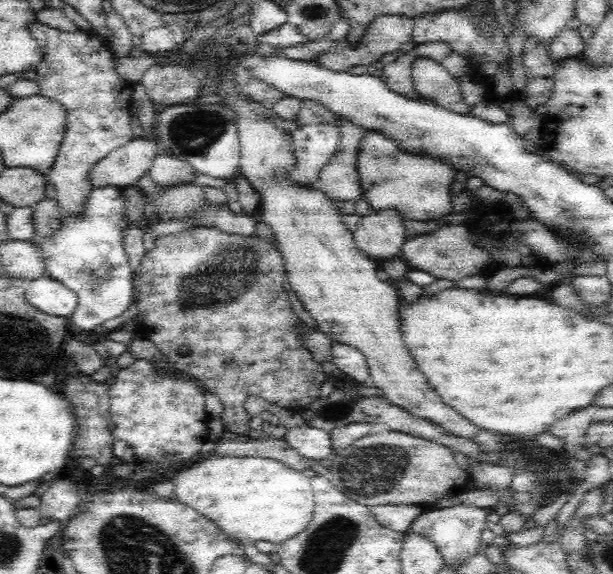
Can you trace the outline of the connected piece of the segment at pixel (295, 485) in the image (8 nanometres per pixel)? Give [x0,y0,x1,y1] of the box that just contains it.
[172,455,314,545]

